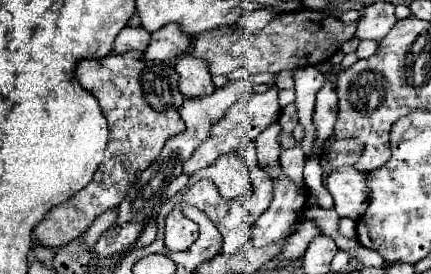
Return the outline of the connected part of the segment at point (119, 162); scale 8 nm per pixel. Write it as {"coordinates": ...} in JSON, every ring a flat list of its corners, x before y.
{"coordinates":[[130,50,98,60,82,60,76,68,76,78,84,90,98,98,108,120,110,138,104,162,96,170,94,180,70,200,52,208,44,220,36,224,34,234,46,248,66,246,80,238,102,212,116,208,144,168,160,156,166,140,184,130,178,112,184,100,178,90,178,72,170,62,148,62,140,52]]}

